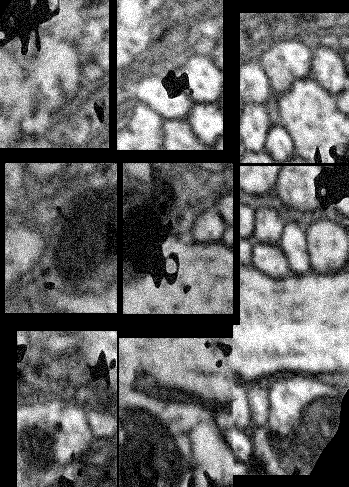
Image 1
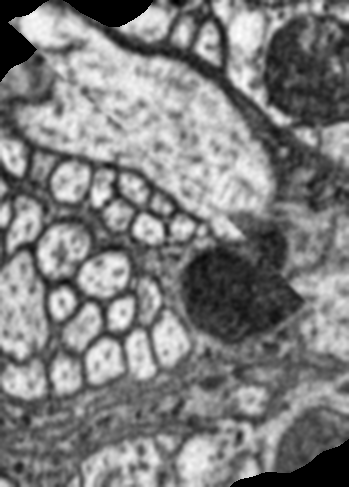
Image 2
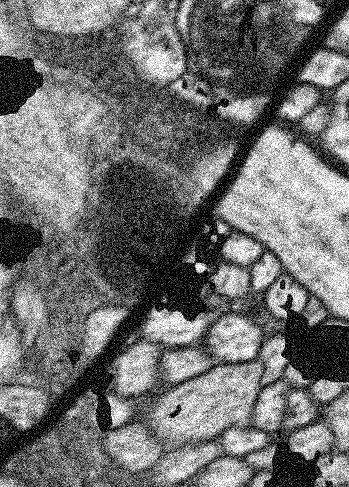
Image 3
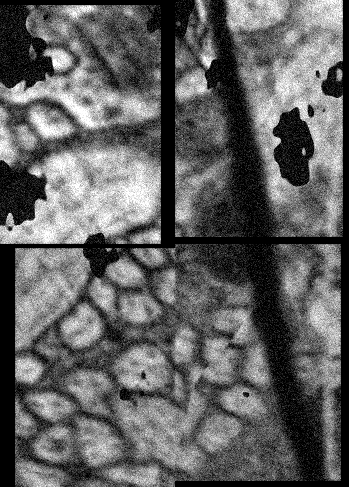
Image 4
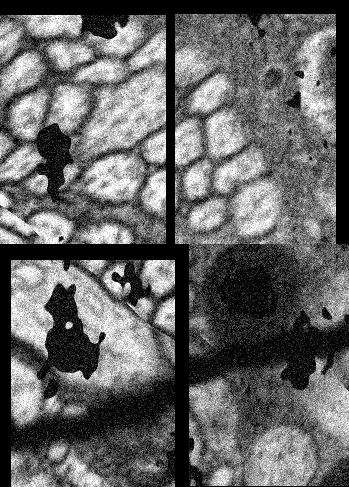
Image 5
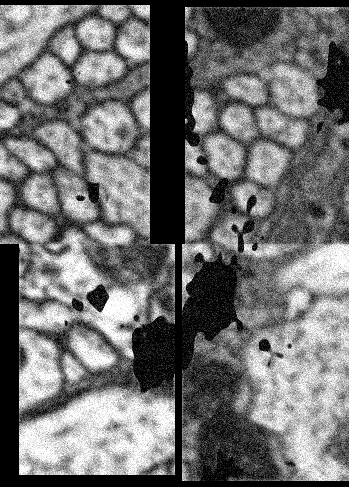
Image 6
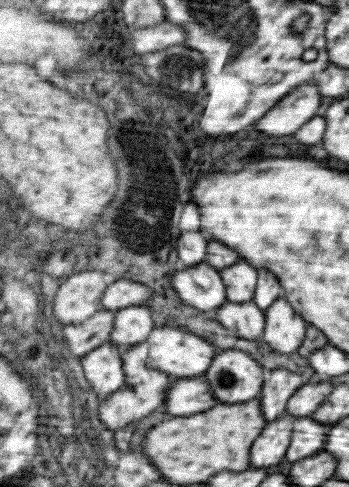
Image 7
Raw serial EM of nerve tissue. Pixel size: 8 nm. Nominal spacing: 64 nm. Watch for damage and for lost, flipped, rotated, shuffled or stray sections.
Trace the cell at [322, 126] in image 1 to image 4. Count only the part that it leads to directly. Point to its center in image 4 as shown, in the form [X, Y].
[161, 430]

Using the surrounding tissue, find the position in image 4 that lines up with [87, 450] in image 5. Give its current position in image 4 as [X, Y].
[101, 21]

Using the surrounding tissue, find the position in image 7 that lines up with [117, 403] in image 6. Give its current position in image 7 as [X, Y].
[256, 171]

